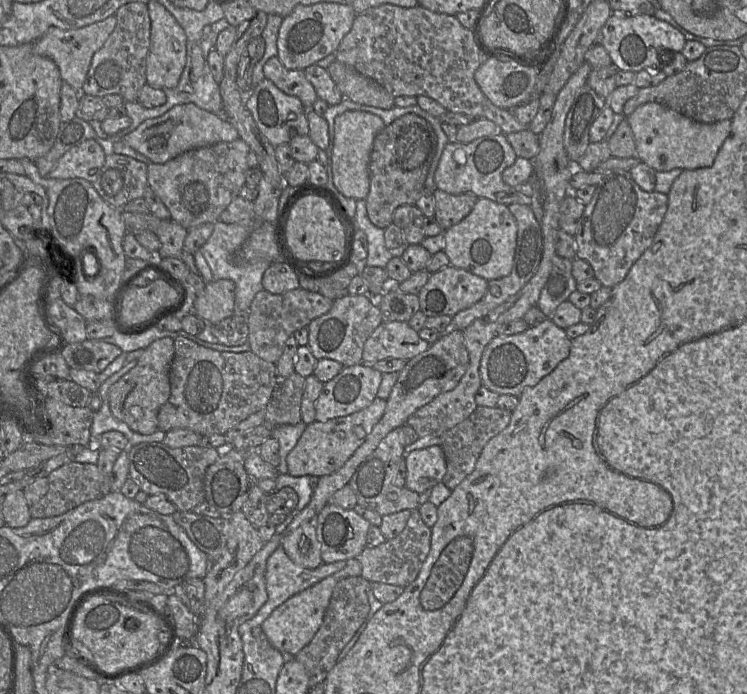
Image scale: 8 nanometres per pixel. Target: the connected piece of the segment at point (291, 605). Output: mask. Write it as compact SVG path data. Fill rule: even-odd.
M356 558L346 560L343 569L292 596L277 607L260 626L270 644L287 658L294 658L319 630L335 585L344 578L361 576L361 572L361 563Z

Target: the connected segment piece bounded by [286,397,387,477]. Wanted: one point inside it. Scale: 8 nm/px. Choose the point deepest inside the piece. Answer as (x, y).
(324, 447)

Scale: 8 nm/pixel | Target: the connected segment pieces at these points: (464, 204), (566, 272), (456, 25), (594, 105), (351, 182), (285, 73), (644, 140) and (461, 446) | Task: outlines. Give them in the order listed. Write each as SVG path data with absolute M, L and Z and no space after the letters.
M435 189L435 221L444 229L459 223L473 209L478 197L473 194L450 194L448 192Z
M554 255L549 278L536 306L550 318L574 291L577 291L577 281L572 275L572 260Z
M382 4L369 8L356 15L350 31L335 51L335 58L376 81L394 97L430 97L449 112L463 113L474 118L493 121L500 127L503 134L528 129L528 126L521 124L511 111L494 105L477 85L474 73L486 57L480 54L471 29L466 29L453 15L433 12L420 5L404 8L393 4Z
M585 84L577 93L566 116L564 147L572 163L576 164L590 144L591 125L606 106L606 99Z
M348 110L337 116L333 123L333 135L328 149L332 183L344 196L355 200L364 200L370 187L369 161L375 137L386 126L377 115L360 111Z
M277 56L269 58L263 66L265 79L273 82L282 92L296 96L306 108L318 99L313 85L303 70L286 68Z
M647 102L641 105L628 115L626 120L634 135L636 156L655 171L669 171L675 168L697 169L712 166L731 131L731 120L722 120L715 123L697 122L656 102Z
M477 406L461 423L444 432L441 448L446 460L446 473L442 483L453 490L475 469L476 463L486 444L510 423L512 411L498 407Z

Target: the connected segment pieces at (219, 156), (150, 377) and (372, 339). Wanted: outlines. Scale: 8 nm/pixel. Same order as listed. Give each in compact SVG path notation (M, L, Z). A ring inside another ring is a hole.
M238 138L231 142L188 150L165 163L148 163L147 181L149 187L169 210L171 219L182 227L190 229L205 223L215 223L219 220L220 214L234 198L239 196L240 190L246 182L246 172L252 166L257 166L254 154L249 146Z
M172 338L155 340L143 350L134 367L109 389L107 401L111 413L137 433L150 435L158 430L158 412L170 396L169 373L174 352Z
M382 322L364 344L362 363L373 364L387 358L408 361L425 352L430 345L408 322Z

